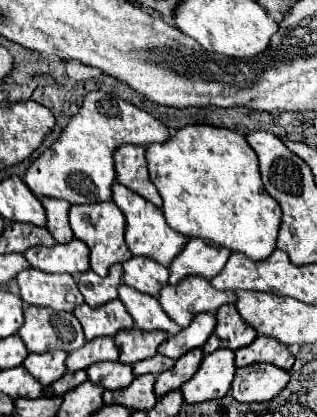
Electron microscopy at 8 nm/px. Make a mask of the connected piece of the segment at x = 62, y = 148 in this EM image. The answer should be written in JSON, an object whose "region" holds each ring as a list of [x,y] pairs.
{"region":[[[92,91],[84,97],[80,111],[70,119],[70,123],[64,127],[60,139],[46,149],[26,171],[24,175],[24,183],[32,189],[32,193],[36,197],[56,197],[56,199],[64,199],[72,205],[76,203],[100,203],[100,201],[110,201],[112,199],[112,183],[116,179],[114,173],[114,161],[112,161],[112,153],[116,147],[124,145],[124,143],[134,143],[134,145],[142,145],[148,147],[150,143],[164,143],[168,139],[168,129],[154,119],[150,113],[134,107],[132,103],[108,95],[104,91]]]}

